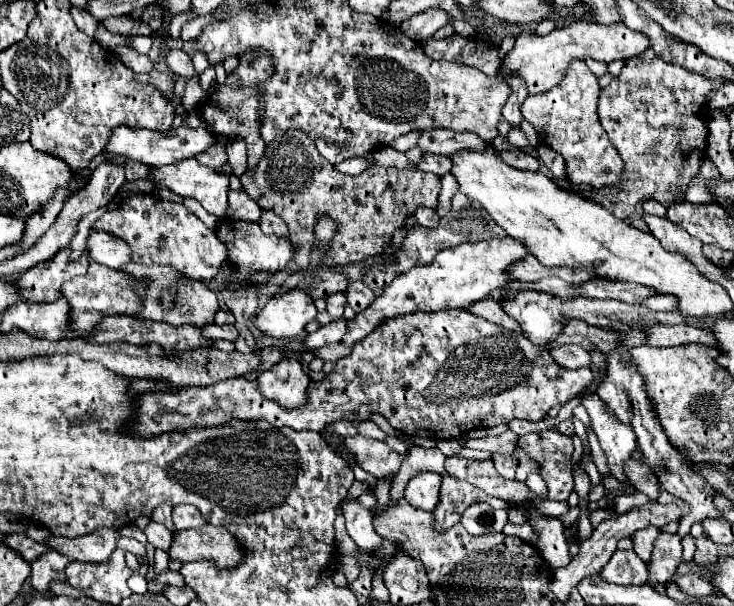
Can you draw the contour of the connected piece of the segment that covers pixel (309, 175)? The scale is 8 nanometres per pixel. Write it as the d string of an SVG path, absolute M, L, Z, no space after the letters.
M287 131L269 143L261 163L247 169L241 175L241 183L243 191L249 193L261 209L273 211L287 223L289 237L297 247L295 263L301 269L309 267L309 251L315 239L313 233L317 217L329 215L339 223L339 231L323 261L331 267L341 267L383 253L385 243L393 237L393 231L405 225L405 219L415 213L417 205L431 209L437 207L437 195L441 189L437 175L415 167L371 167L355 177L343 175L317 153L313 141L303 131Z

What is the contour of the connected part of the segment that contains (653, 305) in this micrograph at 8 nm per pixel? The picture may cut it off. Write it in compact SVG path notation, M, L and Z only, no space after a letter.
M655 295L643 301L643 307L647 307L649 311L675 311L675 297L667 297L667 295Z

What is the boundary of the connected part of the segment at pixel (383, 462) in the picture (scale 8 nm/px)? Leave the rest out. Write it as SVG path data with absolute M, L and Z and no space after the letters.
M363 435L347 437L345 445L347 445L349 453L355 455L357 465L363 471L367 471L369 475L373 475L375 479L395 477L395 473L399 471L401 463L407 459L407 453L399 455L393 449L389 449L383 441L367 439Z

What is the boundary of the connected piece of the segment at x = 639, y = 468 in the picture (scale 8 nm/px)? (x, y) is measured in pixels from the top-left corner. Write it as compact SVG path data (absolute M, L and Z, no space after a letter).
M627 461L625 463L625 475L629 479L629 483L645 493L649 499L657 499L659 497L659 483L653 471L649 471L649 467L645 463L639 461Z

